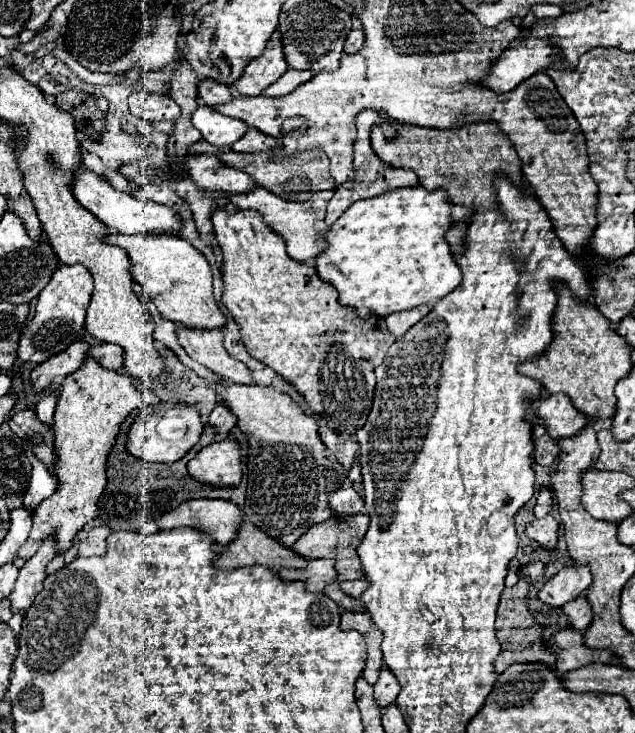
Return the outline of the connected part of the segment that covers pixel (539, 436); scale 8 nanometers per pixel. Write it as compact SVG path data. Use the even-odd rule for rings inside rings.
M533 426L533 442L535 442L535 450L533 450L533 460L541 466L551 466L555 462L555 458L559 456L559 448L555 444L553 438L549 438L547 430L543 426Z

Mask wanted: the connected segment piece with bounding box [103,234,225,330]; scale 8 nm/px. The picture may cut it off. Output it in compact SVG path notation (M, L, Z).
M105 234L103 240L113 246L121 246L127 252L133 280L145 288L145 294L163 318L201 330L225 328L225 316L213 300L211 266L187 240L177 234Z

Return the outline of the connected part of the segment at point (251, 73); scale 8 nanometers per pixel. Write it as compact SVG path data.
M275 32L275 36L271 36L263 56L251 60L249 66L245 68L243 76L233 86L239 90L241 96L259 96L269 84L273 84L277 78L281 78L281 74L285 74L287 68L289 68L289 64L285 62L285 56L283 56L281 34Z

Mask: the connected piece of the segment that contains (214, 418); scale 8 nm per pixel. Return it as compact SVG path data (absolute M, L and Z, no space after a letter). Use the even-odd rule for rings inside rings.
M217 404L209 416L209 424L215 428L215 440L223 440L225 436L229 436L235 422L237 418L233 418L233 414L229 414L229 410L223 404Z

